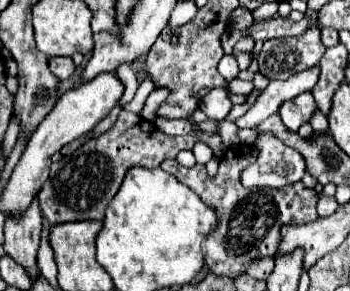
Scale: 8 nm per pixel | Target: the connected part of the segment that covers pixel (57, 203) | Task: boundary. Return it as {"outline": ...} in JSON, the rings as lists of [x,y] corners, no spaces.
{"outline":[[[121,111],[117,123],[103,133],[101,137],[93,137],[83,143],[75,153],[65,155],[59,163],[51,165],[49,179],[43,183],[39,191],[39,205],[45,219],[51,225],[71,223],[71,221],[87,221],[87,219],[105,219],[105,209],[111,199],[117,195],[125,173],[131,167],[159,167],[163,159],[175,159],[175,155],[183,149],[193,149],[199,141],[199,133],[215,135],[219,133],[219,123],[215,119],[207,119],[197,125],[197,131],[181,137],[171,137],[159,131],[153,123],[145,121],[135,113]]]}

